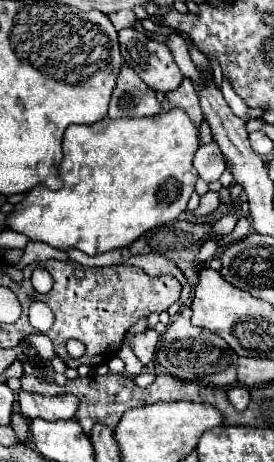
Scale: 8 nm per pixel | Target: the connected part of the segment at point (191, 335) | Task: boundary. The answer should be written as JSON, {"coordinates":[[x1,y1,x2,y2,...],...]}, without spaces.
{"coordinates":[[184,307,180,315,166,327,166,333,160,337,160,349,156,351,156,361,160,367,164,367,170,375,182,381,202,383,202,385,214,385,214,387,226,387,236,381,236,361,238,355,220,339,220,335,196,327,190,323,192,309]]}

